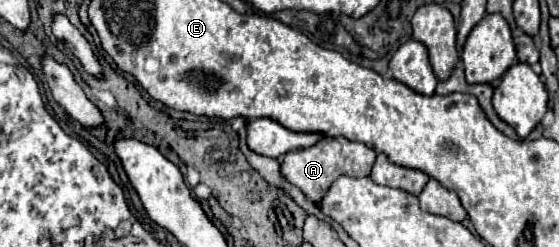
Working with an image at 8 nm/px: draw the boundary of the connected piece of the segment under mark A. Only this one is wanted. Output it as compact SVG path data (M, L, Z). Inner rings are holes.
M326 136L310 148L286 154L280 166L282 166L282 174L292 184L296 184L312 202L318 204L338 176L368 176L374 166L374 158L376 158L376 150L372 146L366 146L364 142L352 142L342 136L338 138Z

